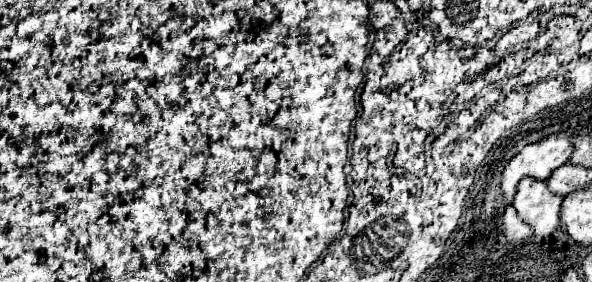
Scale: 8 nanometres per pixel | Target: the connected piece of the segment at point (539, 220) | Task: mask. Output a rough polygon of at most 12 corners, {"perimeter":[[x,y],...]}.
{"perimeter":[[524,177],[512,201],[518,215],[548,237],[562,197],[548,181]]}

